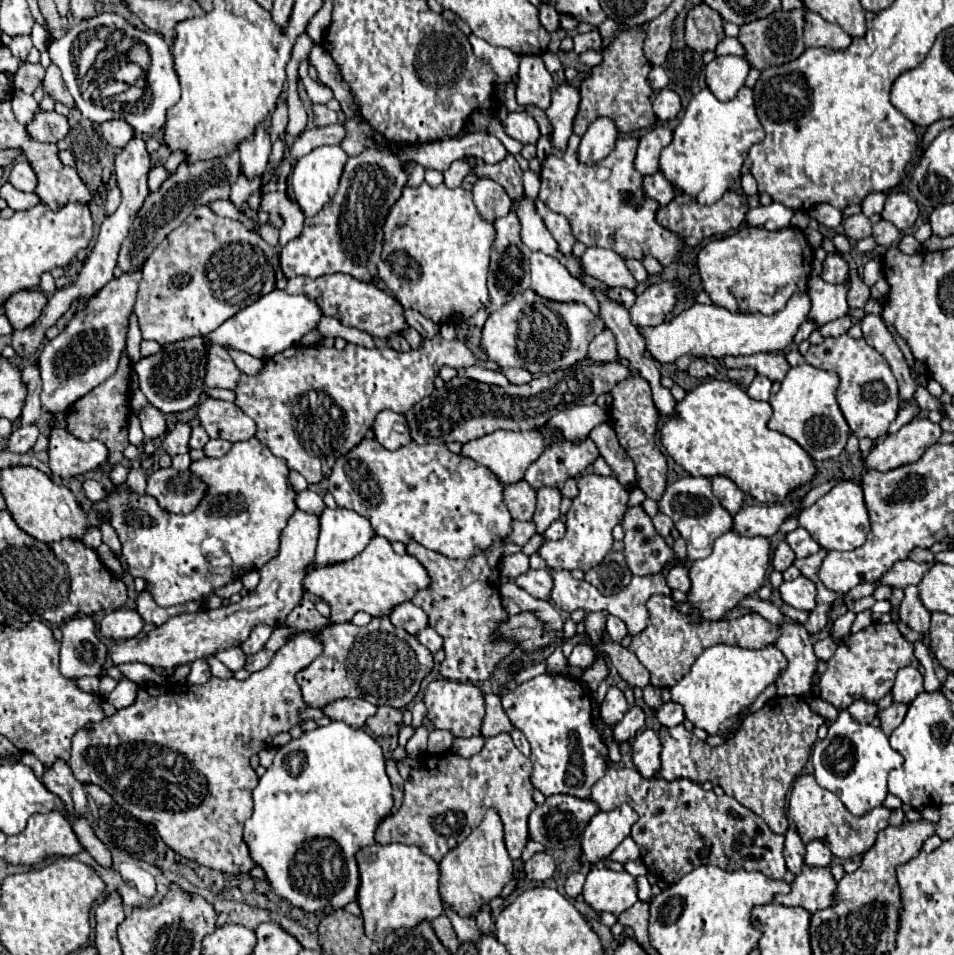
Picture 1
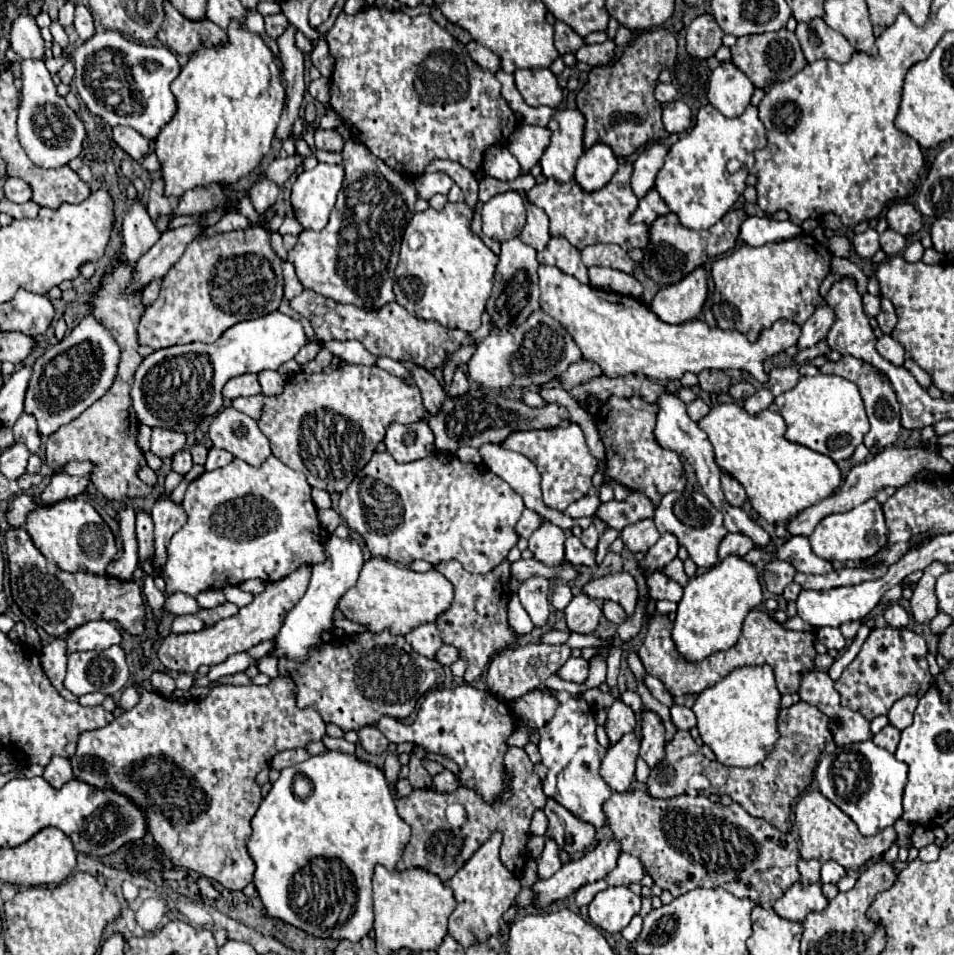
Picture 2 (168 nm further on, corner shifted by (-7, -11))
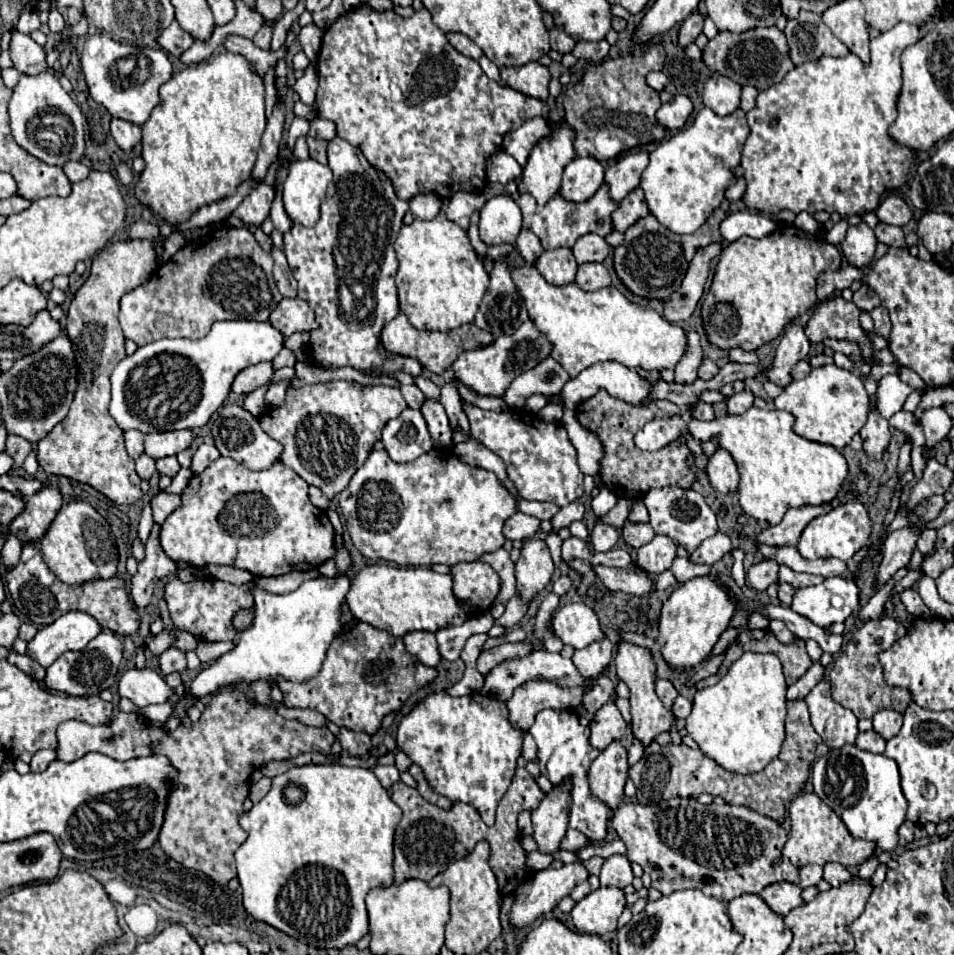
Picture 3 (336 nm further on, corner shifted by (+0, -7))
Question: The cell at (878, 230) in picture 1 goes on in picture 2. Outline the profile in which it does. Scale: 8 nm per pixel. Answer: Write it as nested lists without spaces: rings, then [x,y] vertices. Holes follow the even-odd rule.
[[[886,229],[886,231],[880,235],[880,247],[886,251],[888,257],[894,257],[894,255],[898,255],[898,253],[904,251],[906,239],[904,239],[898,231]]]

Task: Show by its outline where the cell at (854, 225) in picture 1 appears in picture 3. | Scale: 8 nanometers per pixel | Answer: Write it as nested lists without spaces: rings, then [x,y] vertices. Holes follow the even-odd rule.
[[[859,223],[847,229],[847,237],[841,243],[841,251],[845,259],[855,267],[867,267],[873,261],[875,253],[875,233],[867,223]]]

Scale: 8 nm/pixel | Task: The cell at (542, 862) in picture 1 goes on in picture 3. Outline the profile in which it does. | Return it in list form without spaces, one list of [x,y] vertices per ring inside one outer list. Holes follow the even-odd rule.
[[[567,781],[559,787],[553,787],[553,791],[547,793],[541,805],[531,813],[535,829],[533,837],[539,845],[539,853],[547,855],[559,851],[559,843],[567,831],[569,789],[571,785]]]

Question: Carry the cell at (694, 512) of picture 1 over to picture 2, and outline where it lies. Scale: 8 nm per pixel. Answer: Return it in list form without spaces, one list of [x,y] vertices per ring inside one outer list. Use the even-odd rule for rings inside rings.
[[[666,493],[656,507],[654,523],[660,533],[676,535],[678,543],[684,545],[690,553],[690,559],[698,567],[712,567],[718,563],[718,545],[726,537],[726,527],[722,525],[722,513],[706,499],[702,493]]]

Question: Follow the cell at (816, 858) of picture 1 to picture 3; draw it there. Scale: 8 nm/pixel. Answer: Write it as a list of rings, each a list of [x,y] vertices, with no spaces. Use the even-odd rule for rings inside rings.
[[[827,863],[827,865],[823,867],[823,879],[825,879],[831,887],[837,887],[839,883],[851,879],[851,873],[849,873],[843,865],[839,865],[839,863]]]

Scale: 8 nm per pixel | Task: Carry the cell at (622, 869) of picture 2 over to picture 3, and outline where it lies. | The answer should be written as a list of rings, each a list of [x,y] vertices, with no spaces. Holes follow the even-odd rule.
[[[611,855],[605,859],[601,867],[601,885],[613,885],[613,887],[627,887],[633,881],[631,863],[625,855]]]

